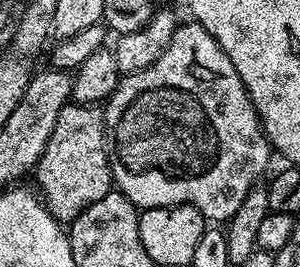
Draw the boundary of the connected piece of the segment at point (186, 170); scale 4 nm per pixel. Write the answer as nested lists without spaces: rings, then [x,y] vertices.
[[[190,20],[187,23],[187,26],[186,23],[179,25],[168,48],[164,48],[164,52],[151,66],[135,74],[125,75],[119,81],[113,96],[105,103],[104,117],[106,119],[106,145],[110,152],[110,175],[114,178],[114,186],[139,208],[151,210],[157,206],[194,206],[211,223],[225,224],[236,212],[236,208],[244,204],[244,196],[248,196],[251,188],[261,179],[258,177],[265,172],[266,165],[270,162],[272,147],[266,138],[266,133],[262,130],[262,122],[258,119],[258,113],[248,96],[246,86],[240,80],[236,68],[232,68],[232,60],[228,60],[224,48],[216,44],[214,37],[199,22]]]

